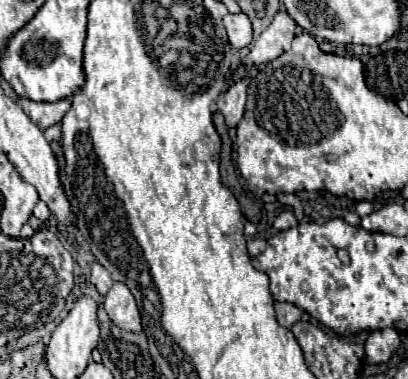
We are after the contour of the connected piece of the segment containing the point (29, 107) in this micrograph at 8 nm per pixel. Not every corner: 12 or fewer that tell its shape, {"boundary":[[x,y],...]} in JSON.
{"boundary":[[27,97],[17,103],[43,131],[59,123],[71,99],[37,103]]}

